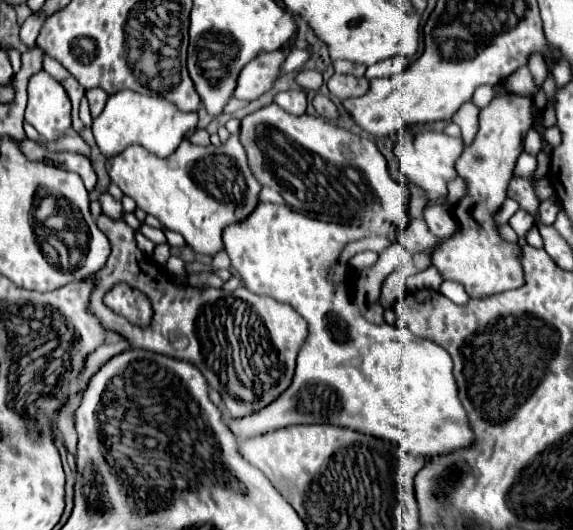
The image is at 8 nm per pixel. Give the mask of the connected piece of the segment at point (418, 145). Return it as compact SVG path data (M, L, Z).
M408 131L398 133L398 141L394 147L394 153L400 161L402 171L406 177L422 187L428 193L428 199L438 199L446 195L446 185L456 177L454 163L462 153L462 141L448 137L446 133L436 133L436 131L420 131L418 135L412 135Z

